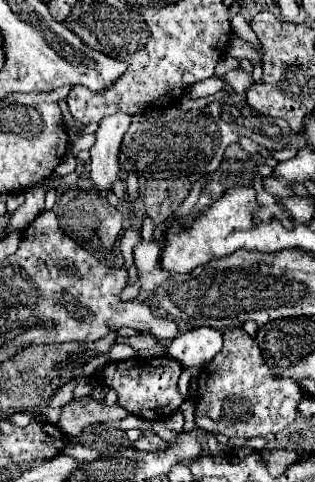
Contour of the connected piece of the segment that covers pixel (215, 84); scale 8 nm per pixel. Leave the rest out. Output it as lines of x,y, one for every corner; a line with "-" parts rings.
211,77
211,79
207,79
207,81
201,81
201,83
191,85
189,91
187,91
187,97
189,97
189,99
201,99
201,97
207,97
207,95
213,95
213,93
225,89
225,85
227,85
227,83
225,83
223,79

